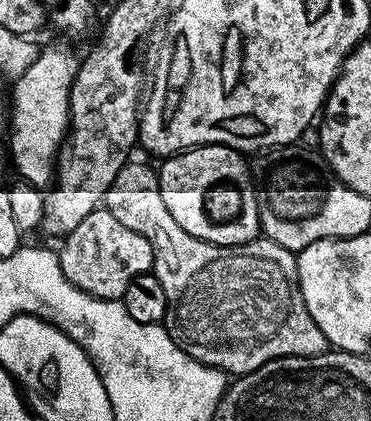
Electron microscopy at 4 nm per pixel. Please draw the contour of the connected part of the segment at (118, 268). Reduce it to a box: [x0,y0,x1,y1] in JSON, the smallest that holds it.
[58,207,155,301]

